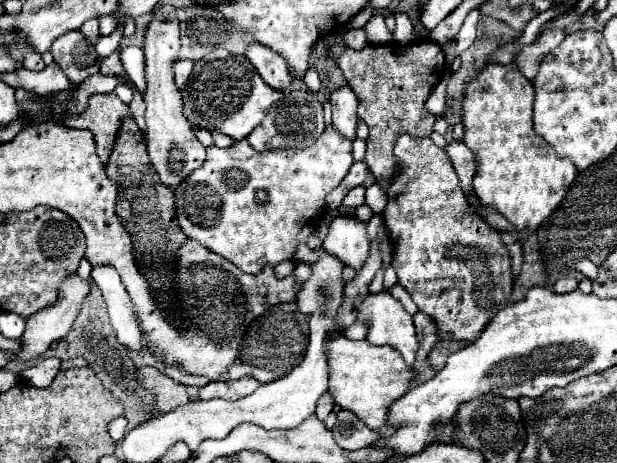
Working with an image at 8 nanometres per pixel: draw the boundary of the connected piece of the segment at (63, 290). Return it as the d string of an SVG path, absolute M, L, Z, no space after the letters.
M70 275L62 281L60 289L58 289L58 301L52 305L52 307L46 307L44 313L36 313L32 315L28 321L26 321L26 331L22 335L22 341L24 341L24 349L16 355L16 361L30 361L34 359L36 355L44 353L54 341L60 341L72 327L72 323L76 321L78 313L80 313L80 307L84 303L84 297L88 297L90 293L90 283L88 281L82 281L78 275Z

